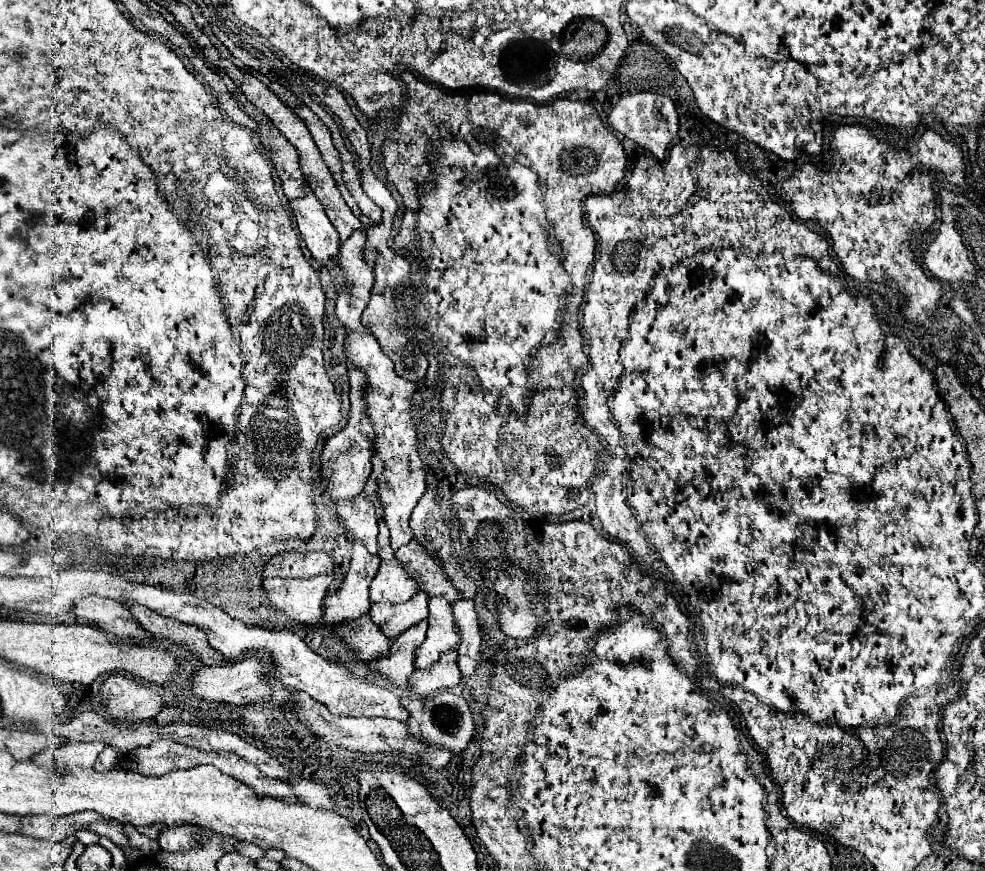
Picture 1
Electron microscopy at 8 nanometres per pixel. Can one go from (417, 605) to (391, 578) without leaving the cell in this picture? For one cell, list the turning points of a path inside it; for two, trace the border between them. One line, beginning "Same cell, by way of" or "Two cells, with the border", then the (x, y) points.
Two cells, with the border (372, 603), (382, 600), (390, 601), (391, 603), (406, 603), (420, 590)

